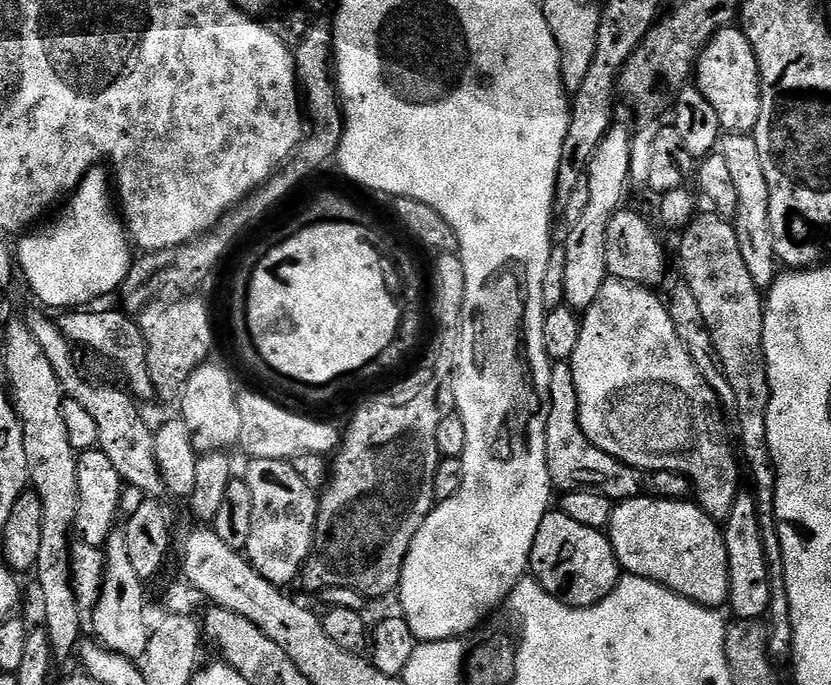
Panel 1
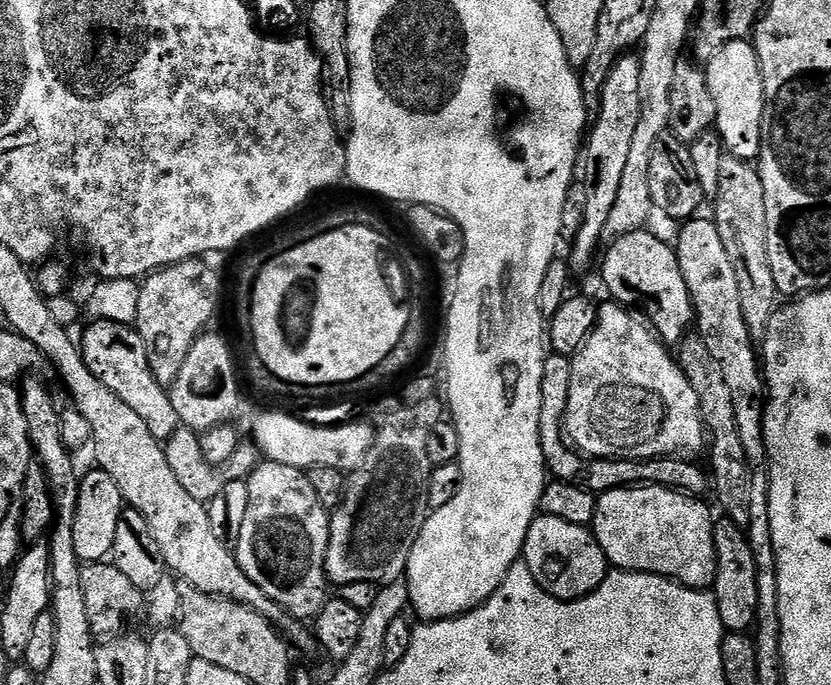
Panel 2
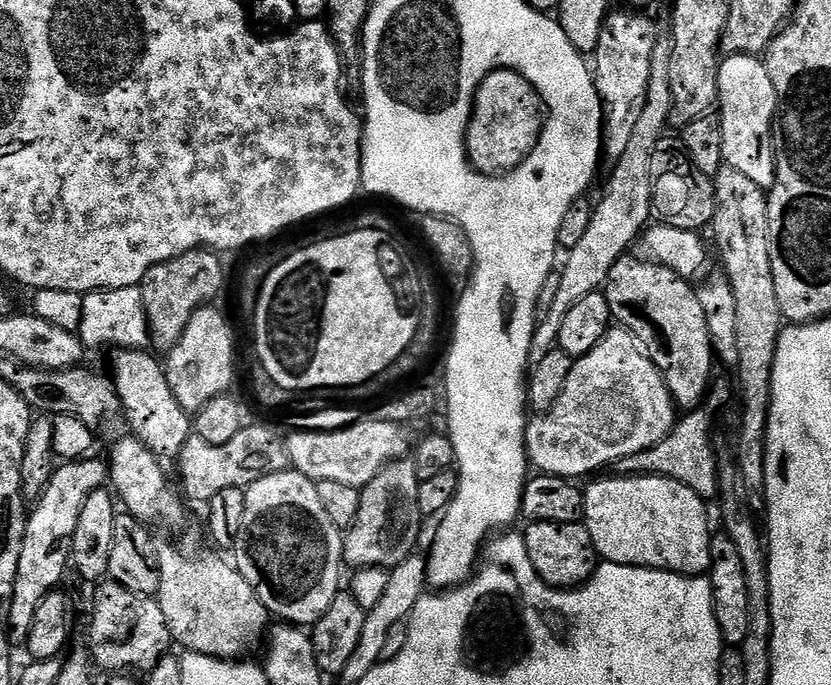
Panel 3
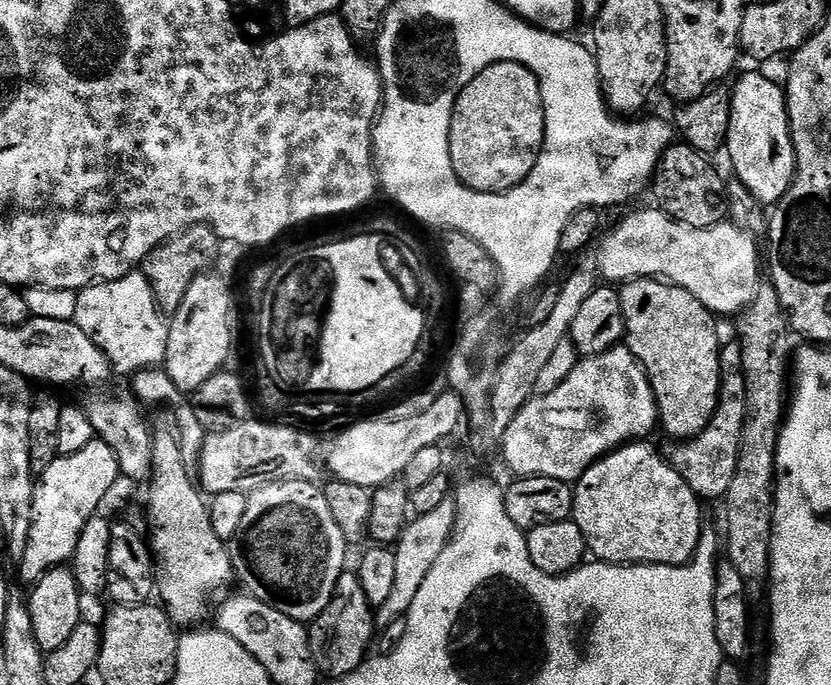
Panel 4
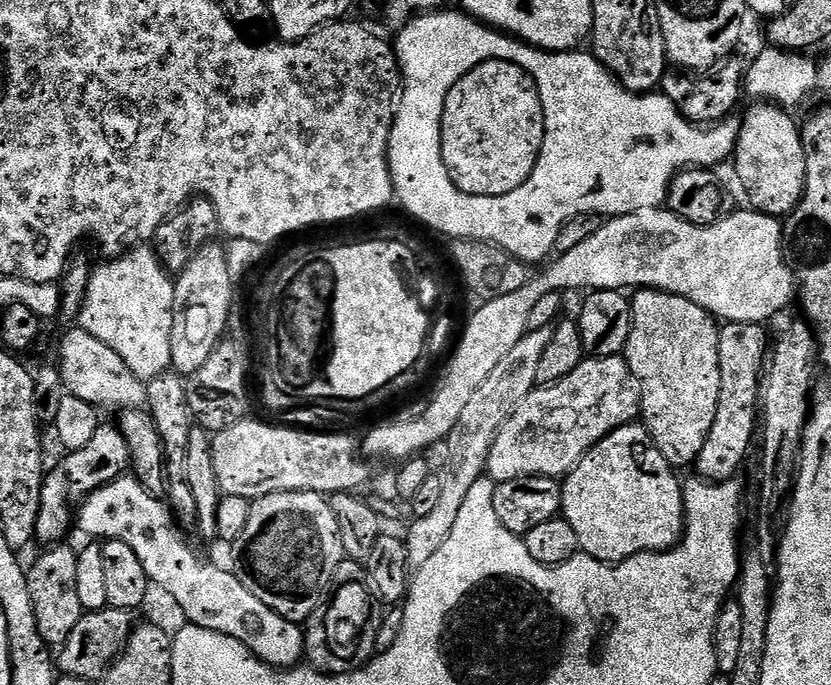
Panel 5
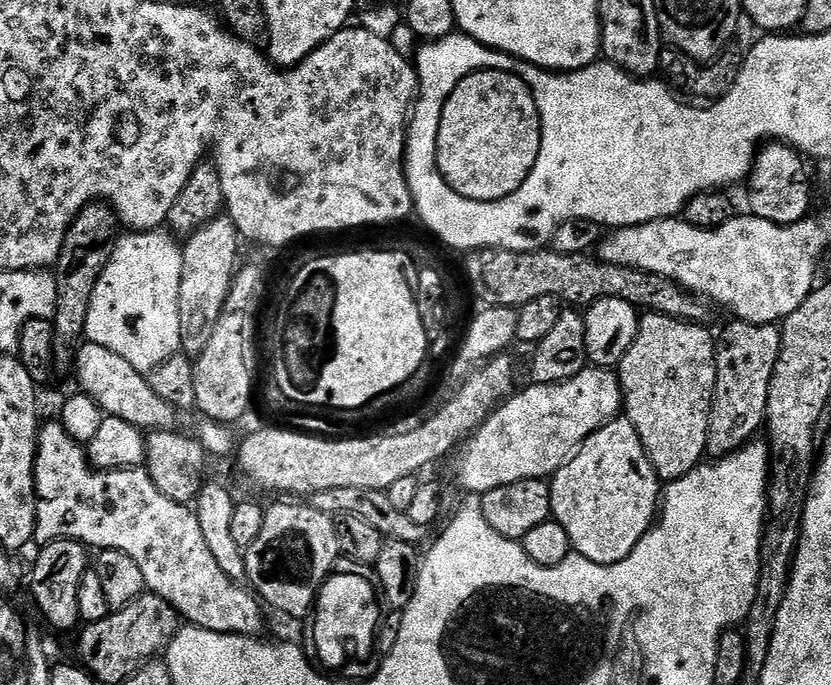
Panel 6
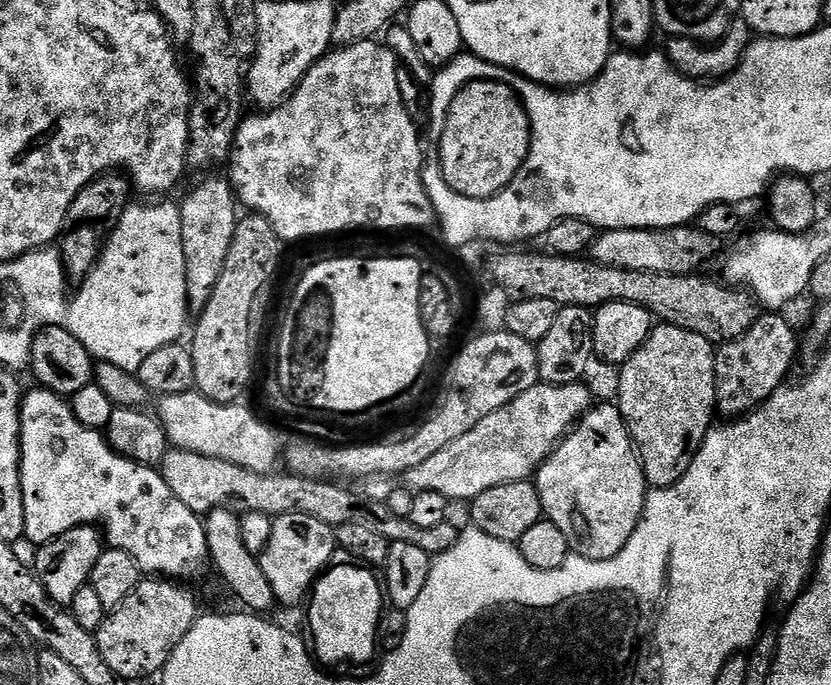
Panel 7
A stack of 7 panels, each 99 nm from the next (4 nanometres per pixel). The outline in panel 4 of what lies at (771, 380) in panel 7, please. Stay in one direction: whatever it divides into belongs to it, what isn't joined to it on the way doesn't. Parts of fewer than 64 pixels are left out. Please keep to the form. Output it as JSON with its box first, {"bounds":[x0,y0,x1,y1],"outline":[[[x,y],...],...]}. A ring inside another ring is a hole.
{"bounds":[666,343,746,501],"outline":[[[725,343],[720,349],[720,401],[714,410],[714,418],[710,418],[702,434],[673,443],[673,448],[666,452],[667,464],[682,474],[682,482],[686,482],[701,501],[723,501],[730,490],[730,481],[738,467],[738,446],[742,446],[742,426],[746,426],[746,378],[742,370],[742,350],[739,343]]]}

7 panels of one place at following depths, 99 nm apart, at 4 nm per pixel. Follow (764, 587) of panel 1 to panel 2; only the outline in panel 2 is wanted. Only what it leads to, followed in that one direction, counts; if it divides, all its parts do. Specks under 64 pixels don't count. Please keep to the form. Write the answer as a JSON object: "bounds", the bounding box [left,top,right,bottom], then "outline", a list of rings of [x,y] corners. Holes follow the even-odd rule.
{"bounds":[710,518,758,633],"outline":[[[727,518],[717,519],[715,525],[716,577],[710,591],[716,598],[725,629],[747,633],[755,625],[758,614],[758,570],[754,566],[754,550],[750,550],[750,542],[741,525]]]}

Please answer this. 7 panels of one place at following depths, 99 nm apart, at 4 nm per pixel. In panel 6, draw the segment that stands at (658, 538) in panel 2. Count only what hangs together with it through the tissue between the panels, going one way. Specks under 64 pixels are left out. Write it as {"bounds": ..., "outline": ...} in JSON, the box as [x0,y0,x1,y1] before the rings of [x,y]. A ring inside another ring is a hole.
{"bounds":[550,418,662,562],"outline":[[[626,418],[594,430],[550,483],[552,519],[566,530],[573,553],[590,558],[590,562],[622,562],[658,519],[662,481],[642,446],[642,438],[638,438],[638,430]]]}

